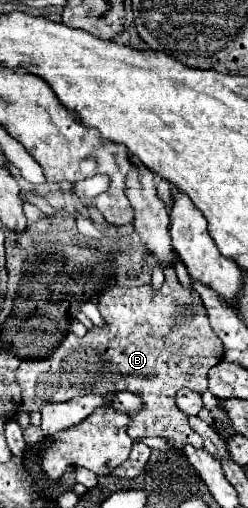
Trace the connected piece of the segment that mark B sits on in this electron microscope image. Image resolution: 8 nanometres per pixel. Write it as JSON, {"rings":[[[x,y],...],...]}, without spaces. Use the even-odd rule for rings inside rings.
{"rings":[[[172,266],[164,274],[164,284],[158,290],[150,284],[140,288],[106,288],[98,298],[98,310],[106,326],[92,326],[84,338],[76,338],[68,328],[64,340],[46,358],[20,360],[32,368],[46,370],[46,376],[32,380],[32,388],[22,390],[22,406],[32,412],[46,402],[70,400],[82,394],[110,396],[130,390],[142,398],[142,410],[130,414],[130,438],[158,436],[170,440],[178,450],[186,444],[200,448],[204,442],[178,410],[174,396],[184,386],[200,394],[208,389],[208,370],[222,360],[222,340],[210,328],[202,298],[180,284]]]}

